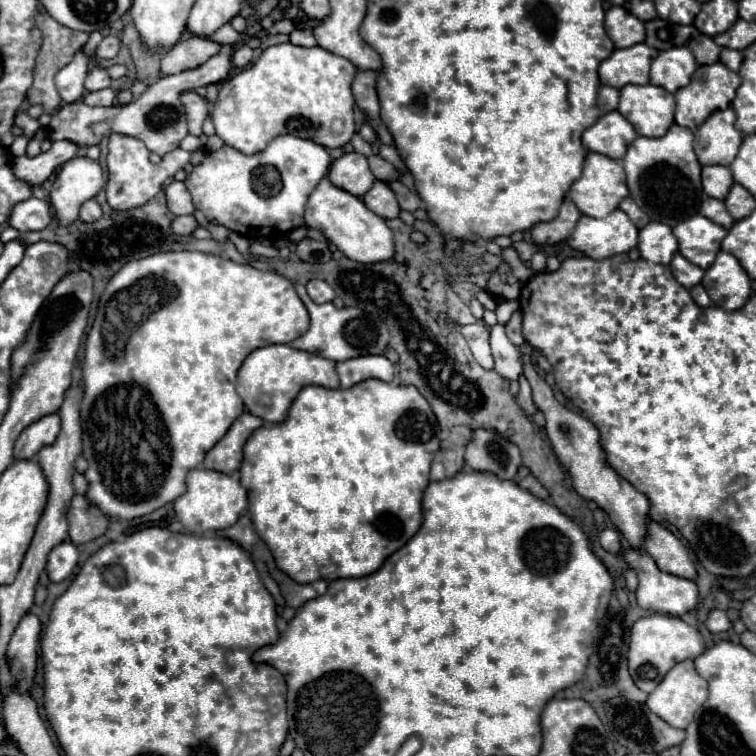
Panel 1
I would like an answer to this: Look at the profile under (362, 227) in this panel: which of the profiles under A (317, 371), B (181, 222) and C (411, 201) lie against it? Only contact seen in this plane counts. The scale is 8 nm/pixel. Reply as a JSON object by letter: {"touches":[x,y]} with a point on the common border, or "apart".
{"A":"apart","B":"apart","C":"apart"}

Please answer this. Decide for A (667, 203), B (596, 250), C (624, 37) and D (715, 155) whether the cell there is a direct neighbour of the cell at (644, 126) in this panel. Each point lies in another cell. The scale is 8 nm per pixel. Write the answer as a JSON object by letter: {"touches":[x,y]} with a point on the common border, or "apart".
{"A":{"touches":[656,136]},"B":"apart","C":"apart","D":"apart"}

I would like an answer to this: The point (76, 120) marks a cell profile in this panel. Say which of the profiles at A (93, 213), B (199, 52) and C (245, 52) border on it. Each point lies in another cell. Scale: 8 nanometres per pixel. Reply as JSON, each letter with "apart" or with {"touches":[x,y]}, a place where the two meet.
{"A":"apart","B":{"touches":[193,67]},"C":{"touches":[231,57]}}

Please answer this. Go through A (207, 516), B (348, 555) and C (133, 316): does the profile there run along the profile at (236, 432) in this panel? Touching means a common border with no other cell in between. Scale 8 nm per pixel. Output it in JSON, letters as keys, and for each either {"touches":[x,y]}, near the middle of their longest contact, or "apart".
{"A":{"touches":[216,470]},"B":{"touches":[244,444]},"C":{"touches":[220,438]}}

